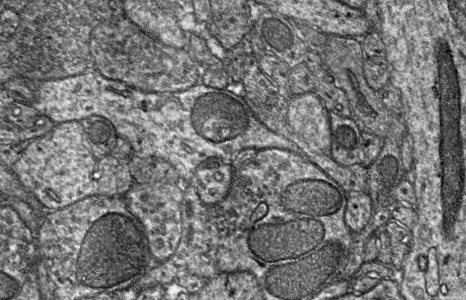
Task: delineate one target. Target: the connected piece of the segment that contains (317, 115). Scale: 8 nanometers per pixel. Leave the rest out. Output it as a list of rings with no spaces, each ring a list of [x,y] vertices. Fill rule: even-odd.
[[[316,92],[292,95],[287,113],[288,127],[303,138],[313,150],[330,153],[329,111]]]

